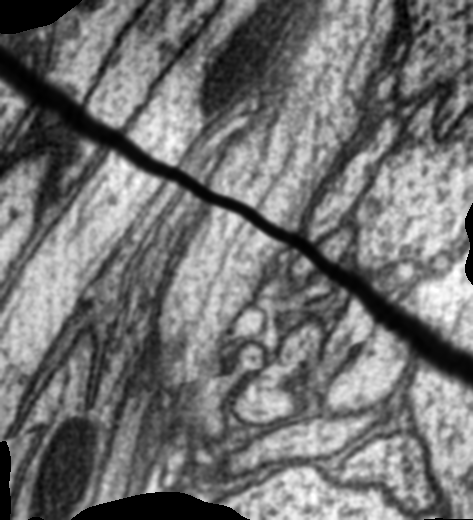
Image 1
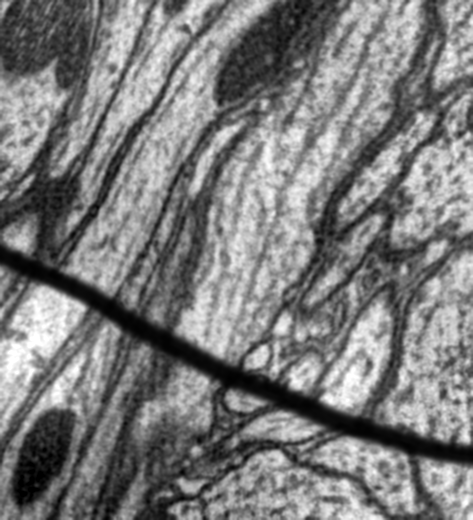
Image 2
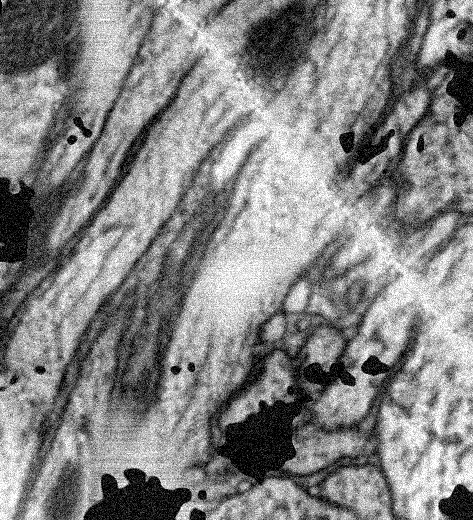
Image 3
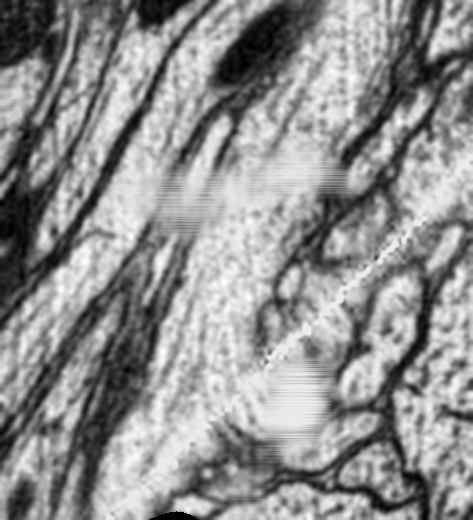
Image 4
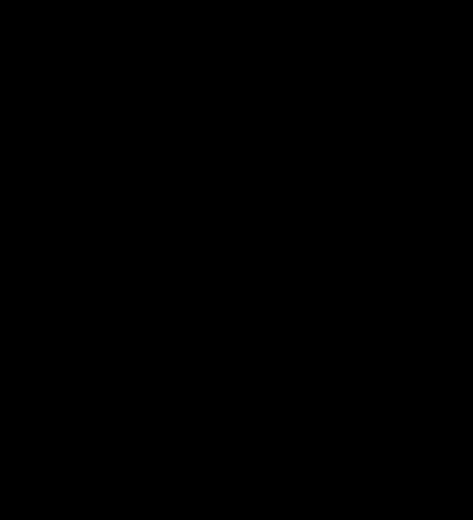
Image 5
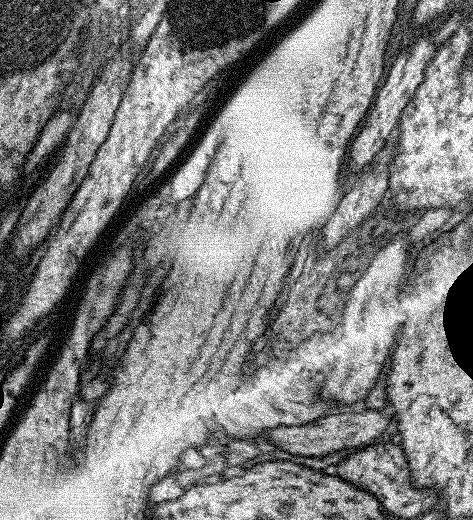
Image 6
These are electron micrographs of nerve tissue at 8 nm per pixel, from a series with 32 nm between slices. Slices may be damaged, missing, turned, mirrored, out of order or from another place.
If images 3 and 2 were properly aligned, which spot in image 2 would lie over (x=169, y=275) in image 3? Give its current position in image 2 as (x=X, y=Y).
(x=151, y=310)

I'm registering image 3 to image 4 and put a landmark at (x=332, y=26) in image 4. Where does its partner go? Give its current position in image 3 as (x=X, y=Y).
(x=336, y=31)

